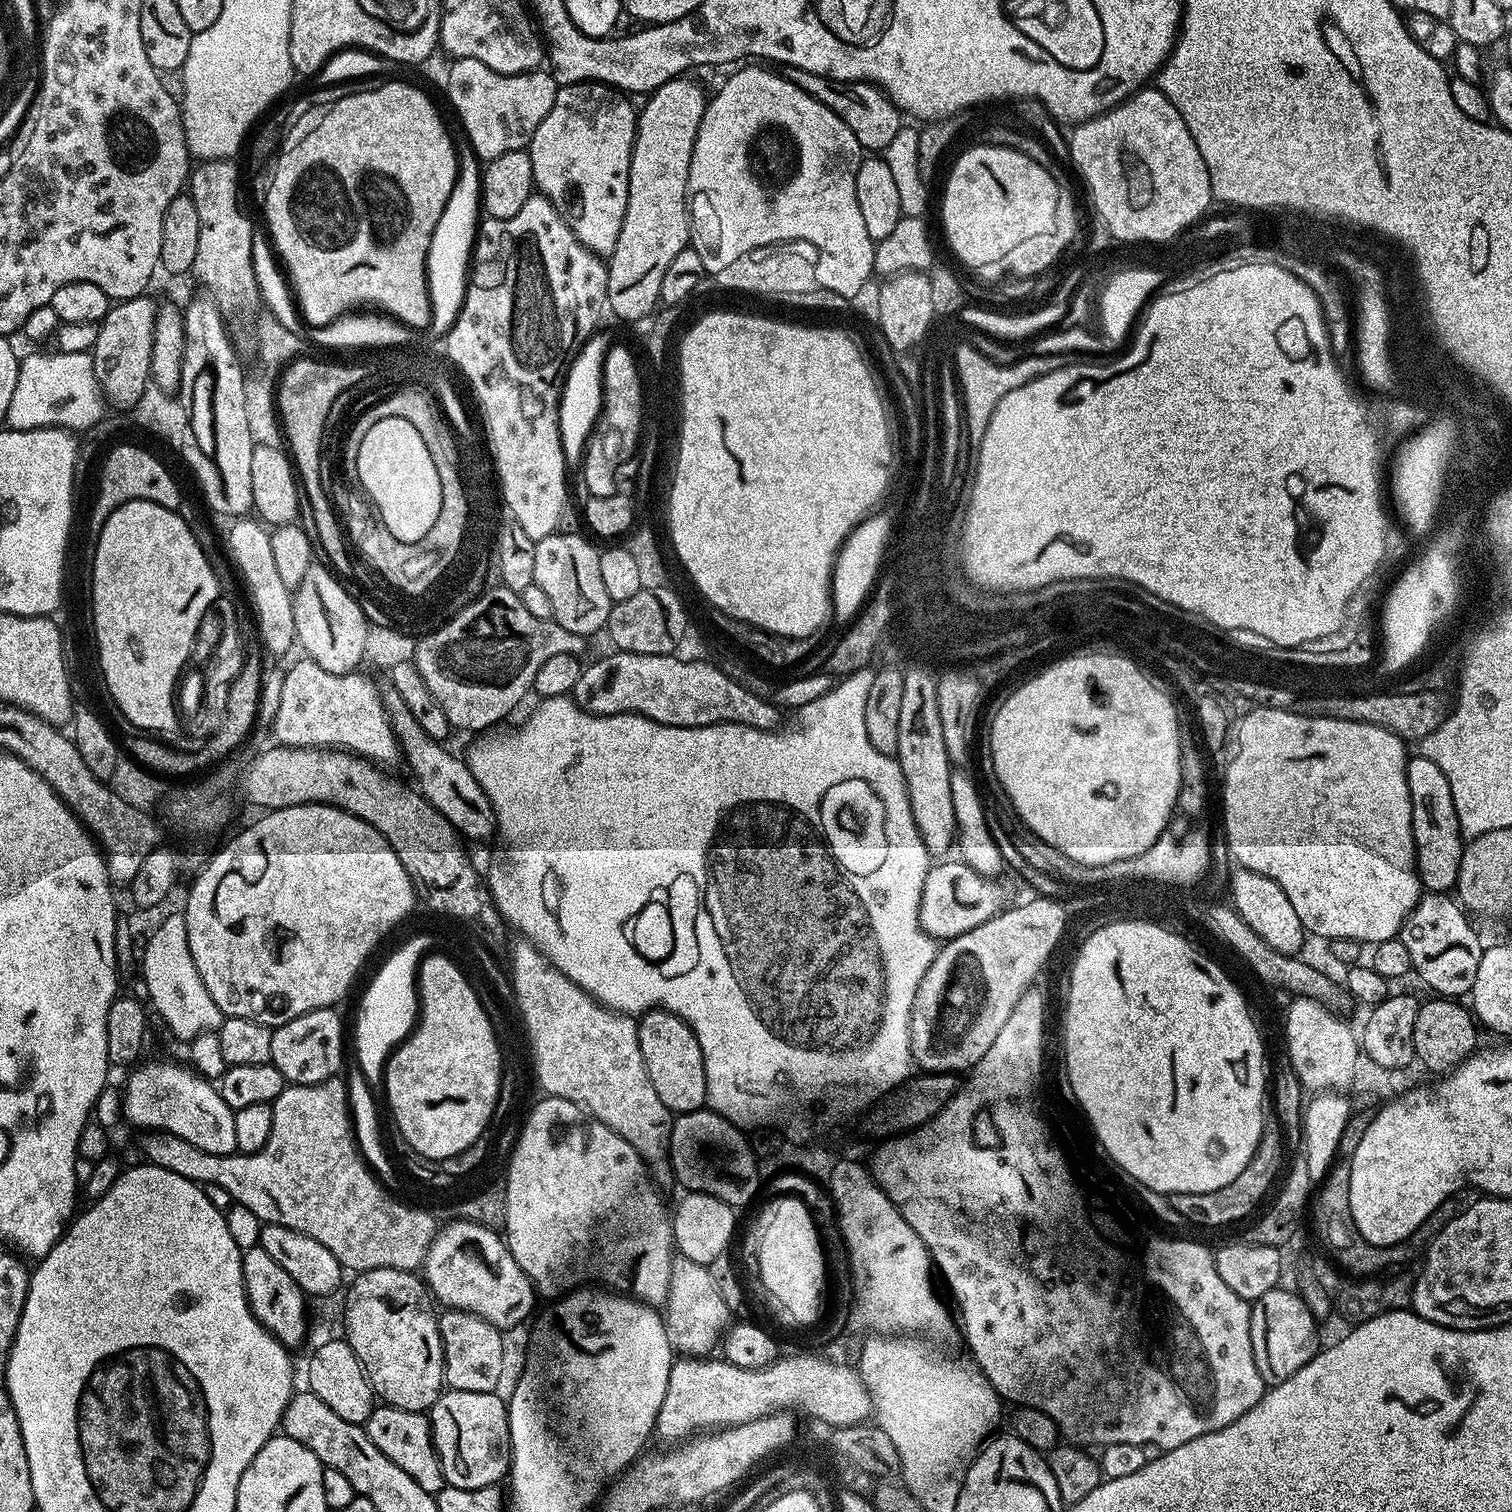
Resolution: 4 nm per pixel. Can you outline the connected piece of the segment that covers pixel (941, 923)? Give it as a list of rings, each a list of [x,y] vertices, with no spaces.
[[[959,858],[945,864],[933,863],[926,874],[926,886],[922,886],[920,925],[942,942],[974,930],[974,926],[982,926],[982,922],[994,918],[1005,907],[1004,888],[1000,882],[983,876]]]

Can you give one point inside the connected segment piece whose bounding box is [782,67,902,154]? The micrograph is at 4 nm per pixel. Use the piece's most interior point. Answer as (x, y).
(873, 117)

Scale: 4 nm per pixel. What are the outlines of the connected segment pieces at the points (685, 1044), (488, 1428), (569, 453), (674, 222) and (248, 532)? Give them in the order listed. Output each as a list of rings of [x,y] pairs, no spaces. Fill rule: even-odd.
[[[653,1008],[639,1017],[637,1038],[651,1085],[668,1111],[679,1114],[705,1107],[708,1095],[702,1046],[698,1046],[698,1038],[688,1023],[665,1008]]]
[[[445,1390],[432,1403],[430,1423],[432,1445],[436,1447],[447,1487],[478,1490],[499,1485],[505,1479],[508,1467],[508,1406],[504,1398],[496,1396],[494,1392]]]
[[[596,334],[581,348],[564,382],[564,390],[560,394],[560,437],[564,462],[569,469],[581,467],[584,459],[584,449],[588,447],[588,437],[596,427],[596,419],[600,417],[602,403],[602,373],[604,370],[604,355],[608,353],[610,340]]]
[[[691,75],[675,76],[670,82],[655,88],[647,97],[644,109],[639,109],[636,117],[636,141],[632,147],[632,157],[630,158],[630,178],[628,179],[628,197],[626,198],[626,214],[622,218],[622,230],[618,234],[618,242],[614,246],[612,255],[607,257],[608,265],[608,303],[607,307],[612,308],[612,312],[620,320],[640,320],[643,316],[651,317],[657,311],[660,304],[660,291],[662,290],[662,278],[666,274],[666,269],[670,267],[670,262],[682,249],[690,244],[690,217],[688,215],[688,171],[690,170],[690,158],[694,150],[694,142],[698,134],[698,126],[702,122],[702,114],[706,103],[704,88],[696,80],[691,80]]]
[[[236,518],[228,528],[227,555],[246,589],[246,596],[252,599],[252,608],[256,611],[256,624],[260,627],[258,639],[263,651],[269,657],[284,656],[297,643],[292,609],[293,589],[287,588],[278,575],[274,563],[274,553],[270,547],[271,531],[259,519]],[[248,587],[248,592],[247,588]],[[269,652],[269,653],[268,653]]]

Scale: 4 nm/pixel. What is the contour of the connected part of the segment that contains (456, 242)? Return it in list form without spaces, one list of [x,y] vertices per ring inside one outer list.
[[[467,142],[456,144],[456,162],[458,171],[454,190],[450,190],[446,210],[442,210],[442,218],[438,218],[438,226],[434,230],[434,238],[430,242],[428,251],[428,293],[432,299],[430,328],[436,334],[447,333],[455,322],[456,315],[460,313],[460,307],[464,305],[464,290],[470,275],[472,250],[476,242],[478,221],[482,216],[480,203],[482,164],[471,144]]]

